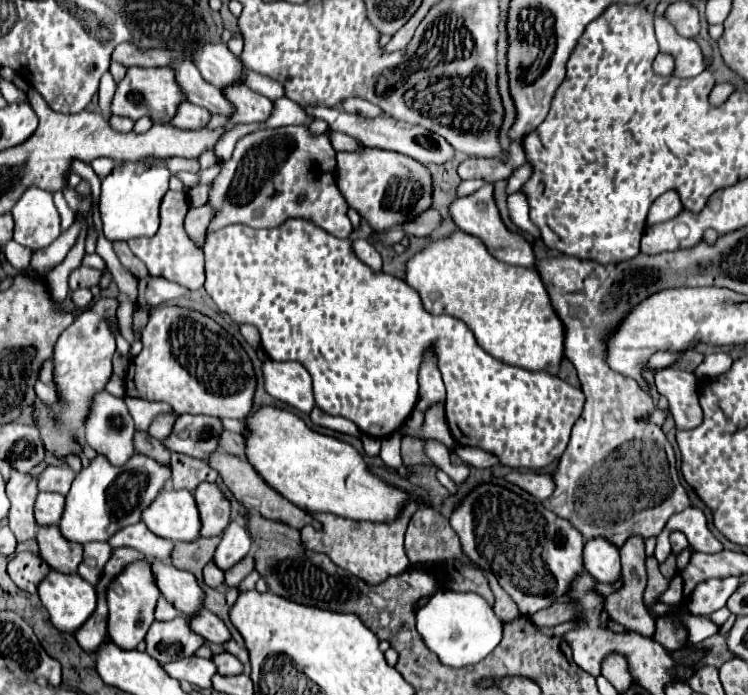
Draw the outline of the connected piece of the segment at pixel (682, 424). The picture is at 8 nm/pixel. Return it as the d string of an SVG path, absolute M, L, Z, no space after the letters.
M660 369L656 373L656 389L670 403L670 413L678 429L694 429L702 423L702 409L696 393L696 377L680 369Z

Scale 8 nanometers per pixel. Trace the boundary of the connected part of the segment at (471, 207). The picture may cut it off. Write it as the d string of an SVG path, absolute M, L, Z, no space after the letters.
M492 183L484 185L482 189L478 189L472 195L457 198L450 211L452 211L452 217L454 217L456 225L462 231L480 237L486 243L486 247L494 253L494 257L498 257L500 261L510 263L510 265L520 265L520 267L534 267L536 265L536 255L534 255L532 245L520 233L510 231L504 225L504 221L500 217L500 211L496 207L496 201L494 201L494 185Z

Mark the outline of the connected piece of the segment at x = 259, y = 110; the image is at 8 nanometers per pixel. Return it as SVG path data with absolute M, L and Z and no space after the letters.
M232 85L230 89L224 89L224 93L236 107L236 117L230 117L232 123L264 123L274 111L274 101L254 93L246 85Z

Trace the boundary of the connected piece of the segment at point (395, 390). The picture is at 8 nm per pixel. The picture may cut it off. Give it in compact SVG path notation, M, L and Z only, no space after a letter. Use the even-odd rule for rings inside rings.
M288 219L284 221L280 227L274 229L252 229L248 225L226 225L214 233L210 233L206 237L206 245L204 245L204 255L206 255L206 283L204 289L208 291L208 295L214 299L216 307L226 313L234 323L250 323L254 327L258 327L260 337L262 337L262 347L264 351L274 359L274 361L300 361L312 375L312 387L314 387L314 399L316 405L322 407L326 413L332 415L342 415L350 421L354 421L364 433L372 435L372 437L386 437L390 433L394 433L398 427L404 425L404 421L408 419L410 411L415 408L418 399L419 385L416 381L418 375L418 367L422 361L422 353L424 347L428 347L430 343L434 343L436 353L438 353L438 367L444 379L446 388L446 402L444 404L445 414L452 437L460 443L460 445L468 445L468 447L480 447L488 453L494 453L502 465L508 467L526 467L526 469L542 469L546 465L550 465L552 461L556 461L568 441L570 441L570 431L572 425L576 423L576 419L582 413L582 405L584 405L584 393L572 385L568 385L566 381L558 379L558 377L550 377L548 373L530 373L526 369L502 363L500 359L492 357L490 353L486 353L478 341L474 339L470 327L452 317L452 315L432 315L424 309L420 295L402 279L386 275L386 273L372 273L372 269L368 265L364 265L352 247L352 239L338 239L334 235L330 235L328 231L324 231L322 227L314 225L310 219Z

